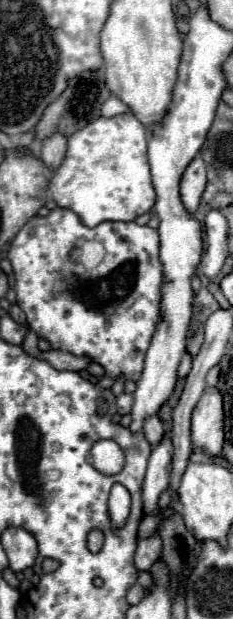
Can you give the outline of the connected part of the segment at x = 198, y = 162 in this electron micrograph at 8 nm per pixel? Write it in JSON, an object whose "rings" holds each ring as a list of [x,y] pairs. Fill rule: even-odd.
{"rings":[[[197,156],[187,166],[187,170],[183,172],[183,178],[181,178],[181,198],[189,212],[197,210],[197,206],[201,202],[201,194],[205,190],[205,184],[207,184],[205,162],[203,162],[203,158]]]}

